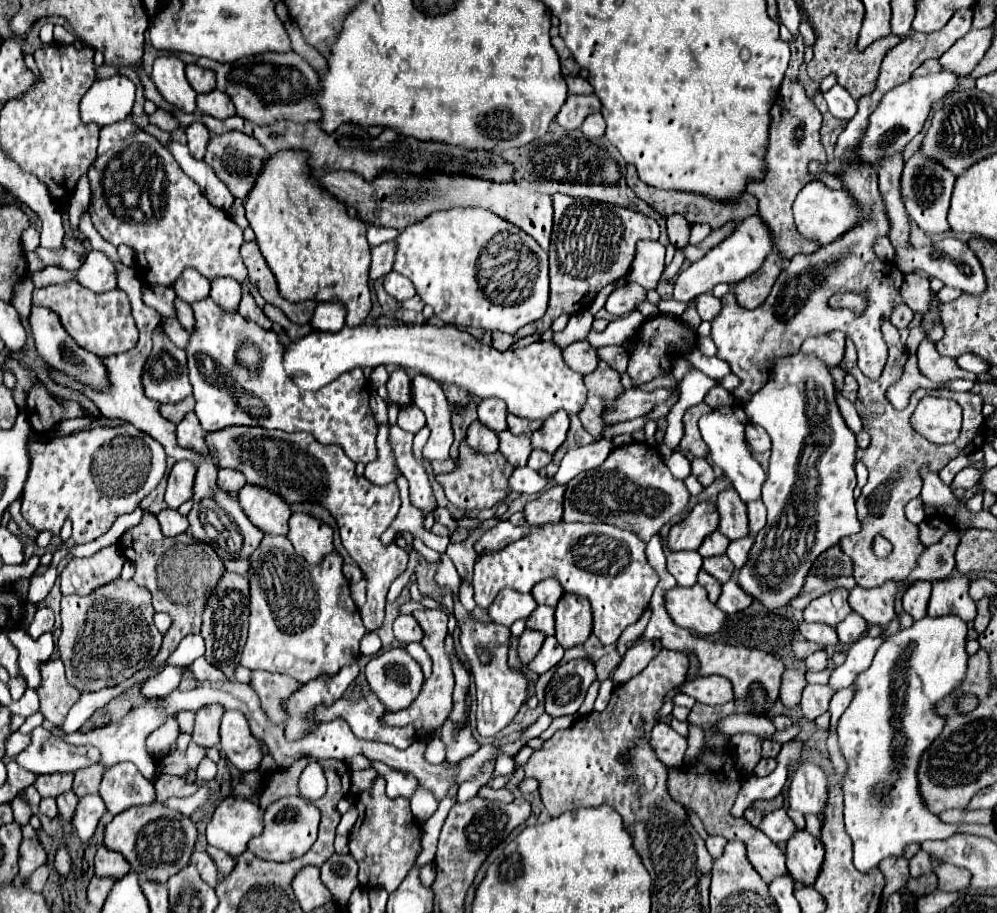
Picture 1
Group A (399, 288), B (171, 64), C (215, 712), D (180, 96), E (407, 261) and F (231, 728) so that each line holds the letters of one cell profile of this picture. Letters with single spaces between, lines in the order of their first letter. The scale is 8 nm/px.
A
B D
C
E
F

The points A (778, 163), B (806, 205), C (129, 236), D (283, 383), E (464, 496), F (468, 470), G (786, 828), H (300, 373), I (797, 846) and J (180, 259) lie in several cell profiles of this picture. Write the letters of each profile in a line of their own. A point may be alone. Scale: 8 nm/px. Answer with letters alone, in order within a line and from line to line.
A
B
C J
D
E F
G
H
I

